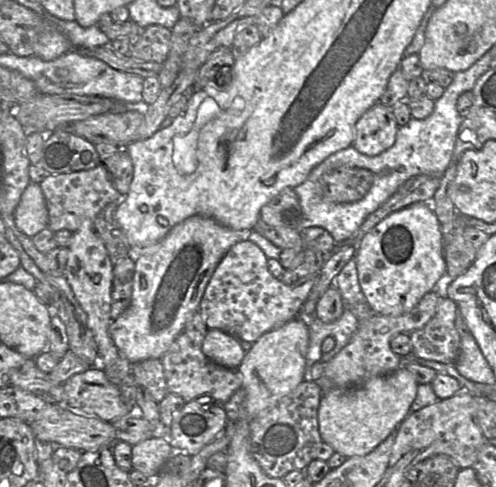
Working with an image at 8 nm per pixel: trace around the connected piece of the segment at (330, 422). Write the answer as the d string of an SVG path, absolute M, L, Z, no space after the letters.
M404 365L389 374L371 378L360 386L325 390L318 409L322 441L346 458L370 453L411 413L417 390L418 383Z

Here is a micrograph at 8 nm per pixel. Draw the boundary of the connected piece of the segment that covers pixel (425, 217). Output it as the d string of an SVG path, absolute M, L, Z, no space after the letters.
M418 202L395 211L372 228L358 244L358 281L375 314L400 316L417 306L422 297L446 280L444 238L429 202Z

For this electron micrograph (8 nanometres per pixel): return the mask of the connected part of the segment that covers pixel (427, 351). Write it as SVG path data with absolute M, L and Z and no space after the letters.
M445 294L437 303L435 315L422 328L411 333L412 354L420 359L455 364L461 337L455 327L457 304Z

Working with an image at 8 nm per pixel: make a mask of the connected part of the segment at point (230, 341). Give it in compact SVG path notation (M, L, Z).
M208 329L201 348L207 358L233 370L246 354L237 338L218 329Z

